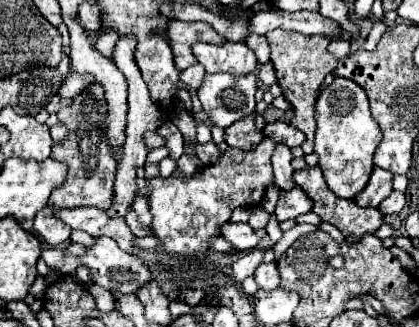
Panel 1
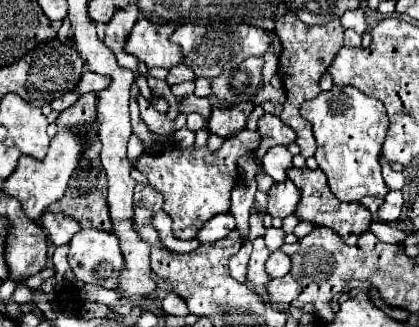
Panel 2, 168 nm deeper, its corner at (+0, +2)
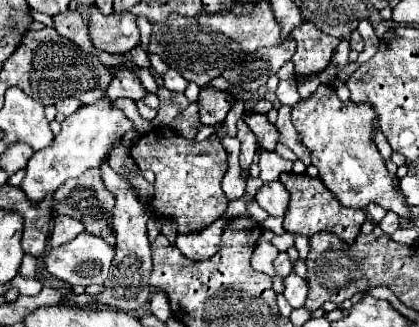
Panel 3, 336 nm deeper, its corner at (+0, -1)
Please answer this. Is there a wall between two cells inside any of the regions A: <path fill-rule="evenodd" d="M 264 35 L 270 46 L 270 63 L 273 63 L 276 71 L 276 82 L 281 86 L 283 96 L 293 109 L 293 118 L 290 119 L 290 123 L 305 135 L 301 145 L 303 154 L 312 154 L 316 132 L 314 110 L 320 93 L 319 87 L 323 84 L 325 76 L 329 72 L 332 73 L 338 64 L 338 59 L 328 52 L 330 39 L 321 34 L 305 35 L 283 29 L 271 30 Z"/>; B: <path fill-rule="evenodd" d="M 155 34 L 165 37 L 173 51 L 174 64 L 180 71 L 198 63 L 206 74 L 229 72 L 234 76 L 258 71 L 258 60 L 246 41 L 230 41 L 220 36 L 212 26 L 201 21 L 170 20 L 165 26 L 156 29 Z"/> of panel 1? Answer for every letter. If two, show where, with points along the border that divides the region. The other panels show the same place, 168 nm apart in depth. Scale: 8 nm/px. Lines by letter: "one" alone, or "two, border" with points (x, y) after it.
A: one
B: two, border (225, 38), (219, 43), (197, 39), (191, 45), (192, 53), (197, 62)

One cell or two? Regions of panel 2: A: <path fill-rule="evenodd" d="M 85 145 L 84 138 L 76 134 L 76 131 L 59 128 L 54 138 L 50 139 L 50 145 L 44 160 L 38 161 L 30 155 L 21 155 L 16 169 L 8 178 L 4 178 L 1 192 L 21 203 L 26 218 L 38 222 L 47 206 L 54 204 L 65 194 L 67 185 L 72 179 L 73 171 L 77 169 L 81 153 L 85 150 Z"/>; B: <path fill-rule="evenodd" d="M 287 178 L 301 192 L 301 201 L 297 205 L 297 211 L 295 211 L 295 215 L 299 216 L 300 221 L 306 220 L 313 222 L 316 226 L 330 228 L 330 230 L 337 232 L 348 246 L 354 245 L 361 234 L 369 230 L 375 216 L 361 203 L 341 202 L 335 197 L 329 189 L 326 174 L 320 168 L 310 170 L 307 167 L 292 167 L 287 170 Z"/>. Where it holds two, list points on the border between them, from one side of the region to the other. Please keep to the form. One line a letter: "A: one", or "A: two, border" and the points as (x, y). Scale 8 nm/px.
A: one
B: one

